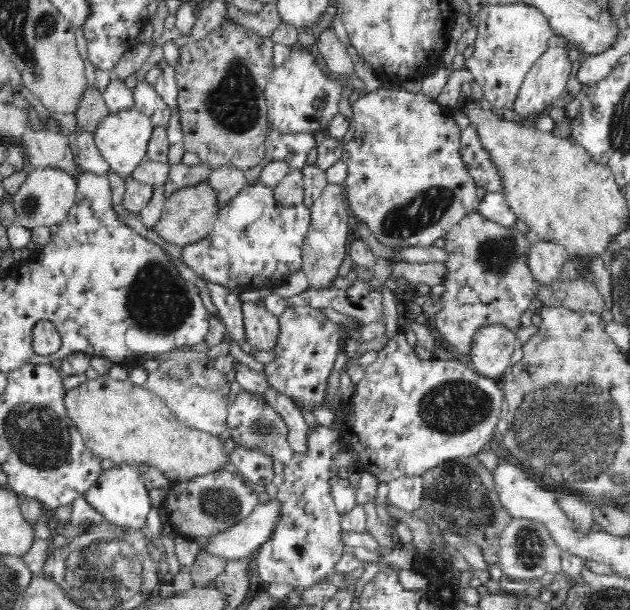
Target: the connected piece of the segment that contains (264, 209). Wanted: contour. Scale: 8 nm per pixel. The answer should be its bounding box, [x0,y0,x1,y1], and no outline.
[181,184,311,291]

